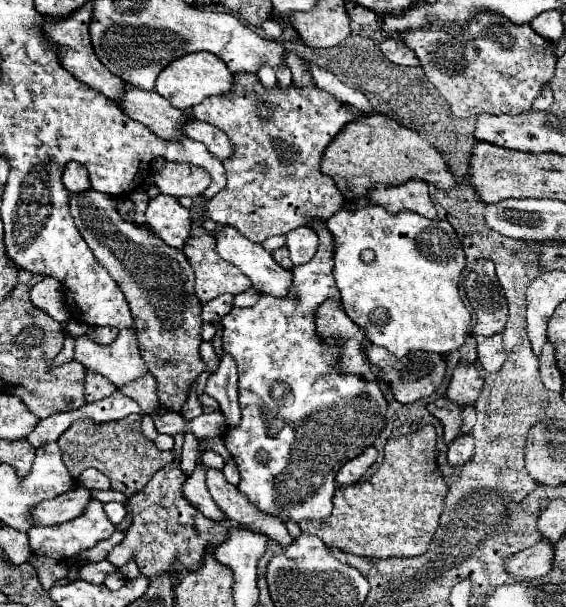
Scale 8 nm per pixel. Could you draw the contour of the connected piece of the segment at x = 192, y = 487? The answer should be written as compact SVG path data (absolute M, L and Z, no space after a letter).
M199 440L200 453L197 456L197 469L193 471L193 475L189 475L189 479L183 483L183 497L195 507L199 509L207 519L225 519L225 513L215 505L215 501L211 499L207 485L205 485L205 471L202 468L201 455L205 451L205 440Z

